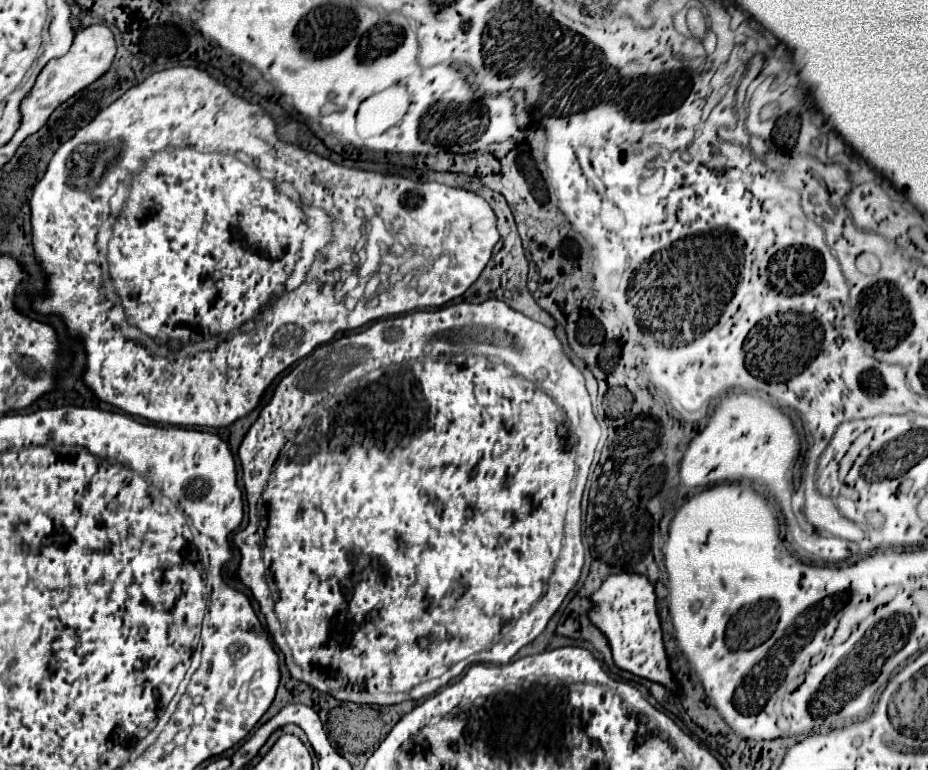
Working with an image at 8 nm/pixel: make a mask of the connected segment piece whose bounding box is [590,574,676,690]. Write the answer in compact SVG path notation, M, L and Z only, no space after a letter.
M614 574L602 582L600 590L592 594L592 600L596 602L596 608L590 612L590 620L606 634L616 666L676 690L672 674L668 672L668 658L662 644L654 586L646 580L646 576Z

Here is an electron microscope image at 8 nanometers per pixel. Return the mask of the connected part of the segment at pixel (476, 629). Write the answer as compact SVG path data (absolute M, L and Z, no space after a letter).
M494 298L480 304L460 302L438 310L420 310L378 320L358 334L318 346L282 376L238 448L250 518L248 526L232 536L232 542L240 552L234 578L250 588L266 618L274 644L288 654L286 666L292 678L344 702L398 704L404 700L420 700L436 692L474 663L506 664L522 647L542 634L566 594L576 586L584 566L580 498L588 466L576 474L576 444L580 444L580 434L574 434L572 424L598 424L596 418L592 418L582 372L568 360L554 330Z

